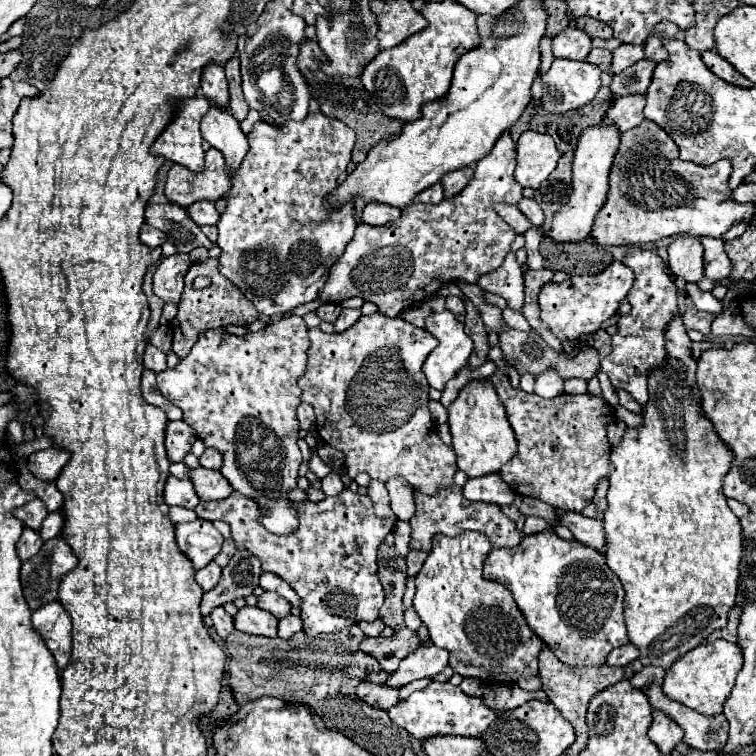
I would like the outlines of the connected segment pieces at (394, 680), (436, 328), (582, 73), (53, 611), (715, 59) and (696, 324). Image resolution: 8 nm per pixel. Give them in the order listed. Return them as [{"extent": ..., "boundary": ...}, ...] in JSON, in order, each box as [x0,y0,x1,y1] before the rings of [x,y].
[{"extent":[387,646,449,688],"boundary":[[[423,646],[417,648],[417,652],[411,652],[405,656],[395,672],[387,678],[387,686],[391,688],[403,688],[405,684],[419,680],[419,678],[431,678],[439,674],[449,662],[449,652],[437,648],[437,646]]]},{"extent":[423,310,473,390],"boundary":[[[447,310],[429,314],[423,328],[439,340],[439,346],[427,356],[423,364],[423,374],[427,376],[431,388],[443,390],[445,382],[467,364],[473,350],[473,340],[465,334],[463,324]]]},{"extent":[541,58,601,114],"boundary":[[[557,58],[541,78],[549,90],[541,96],[541,108],[551,114],[589,104],[601,86],[601,70],[597,66],[563,58]]]},{"extent":[31,600,71,672],"boundary":[[[57,600],[45,604],[33,612],[31,626],[39,632],[45,646],[53,654],[57,670],[63,672],[71,656],[71,618],[65,608]]]},{"extent":[701,50,755,88],"boundary":[[[709,50],[709,52],[703,52],[701,56],[703,56],[705,66],[713,74],[717,74],[721,80],[725,80],[725,82],[729,82],[733,86],[739,86],[739,88],[753,88],[755,86],[755,84],[749,84],[749,80],[745,80],[745,76],[739,76],[739,72],[735,68],[731,68],[725,58],[717,56],[717,52]]]},{"extent":[683,298,715,336],"boundary":[[[687,298],[687,310],[683,314],[683,324],[687,328],[695,328],[695,330],[699,330],[699,332],[703,332],[703,334],[709,336],[709,328],[711,328],[713,318],[715,318],[713,314],[705,314],[705,312],[699,312],[697,308],[693,308],[691,300]]]}]

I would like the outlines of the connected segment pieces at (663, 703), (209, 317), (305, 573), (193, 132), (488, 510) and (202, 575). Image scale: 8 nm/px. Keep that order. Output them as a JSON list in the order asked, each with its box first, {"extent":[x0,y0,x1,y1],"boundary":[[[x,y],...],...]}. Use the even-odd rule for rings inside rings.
[{"extent":[647,684,728,750],"boundary":[[[651,684],[647,698],[655,710],[665,712],[671,716],[685,732],[683,742],[695,750],[717,750],[725,746],[725,740],[728,738],[728,722],[723,713],[709,718],[703,716],[695,710],[689,710],[687,706],[681,706],[679,702],[669,700],[659,684]]]},{"extent":[173,258,259,358],"boundary":[[[209,258],[205,262],[195,262],[187,276],[185,276],[185,290],[181,294],[179,300],[179,312],[175,316],[175,332],[173,332],[173,352],[177,354],[177,358],[185,358],[189,354],[189,350],[193,348],[197,336],[209,328],[219,328],[219,326],[249,326],[255,320],[259,320],[259,312],[255,310],[255,306],[239,292],[239,288],[235,288],[229,280],[225,280],[225,276],[219,274],[217,270],[217,260]],[[197,276],[209,276],[213,280],[213,284],[205,290],[195,290],[193,288],[193,280]]]},{"extent":[195,490,397,636],"boundary":[[[343,490],[339,496],[325,498],[317,504],[313,502],[293,502],[293,508],[297,508],[299,514],[299,528],[287,536],[275,536],[267,532],[261,526],[261,508],[253,504],[253,500],[247,500],[247,496],[241,496],[239,492],[233,492],[231,496],[217,500],[217,502],[199,502],[195,506],[195,514],[201,520],[223,520],[231,528],[231,538],[235,540],[237,550],[247,550],[253,556],[257,556],[263,564],[265,572],[273,572],[279,578],[283,578],[301,598],[301,620],[303,620],[303,632],[307,636],[317,636],[321,632],[339,632],[351,624],[357,624],[361,620],[373,622],[379,618],[379,608],[383,606],[383,586],[377,576],[377,548],[381,540],[393,532],[393,526],[397,520],[391,518],[379,518],[375,516],[373,504],[369,496],[361,496],[351,490]]]},{"extent":[151,98,209,172],"boundary":[[[189,98],[177,104],[179,112],[151,146],[151,154],[163,156],[193,172],[203,170],[203,138],[199,124],[209,110],[205,98]]]},{"extent":[409,484,523,552],"boundary":[[[453,484],[449,488],[441,488],[437,496],[425,496],[423,492],[413,490],[415,498],[415,516],[409,520],[411,522],[411,550],[421,550],[421,552],[431,552],[433,546],[433,536],[435,534],[445,534],[445,536],[457,536],[465,530],[481,532],[489,538],[491,546],[495,548],[515,548],[523,540],[523,532],[515,528],[515,522],[509,520],[499,504],[491,502],[473,502],[463,496],[463,488]]]},{"extent":[195,562,221,592],"boundary":[[[215,562],[207,564],[205,568],[197,570],[197,574],[195,574],[197,584],[199,584],[205,592],[207,592],[207,590],[211,590],[211,588],[215,588],[215,586],[217,586],[217,582],[219,582],[219,578],[221,578],[221,568],[219,568]]]}]

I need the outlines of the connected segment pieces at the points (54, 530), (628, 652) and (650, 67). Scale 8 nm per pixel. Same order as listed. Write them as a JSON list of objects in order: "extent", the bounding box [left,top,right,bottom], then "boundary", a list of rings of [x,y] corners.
[{"extent":[39,512,63,542],"boundary":[[[51,512],[43,520],[43,524],[39,528],[39,536],[41,536],[41,540],[47,542],[49,538],[57,536],[61,532],[61,528],[63,528],[63,516],[61,516],[61,512]]]},{"extent":[607,644,639,666],"boundary":[[[627,644],[627,646],[621,646],[621,648],[615,648],[609,656],[607,656],[607,664],[611,666],[627,666],[629,662],[637,660],[639,658],[639,652],[633,644]]]},{"extent":[611,60,655,98],"boundary":[[[639,60],[633,66],[625,68],[621,74],[613,74],[613,82],[611,82],[613,98],[631,96],[631,94],[643,96],[647,92],[647,86],[651,84],[653,70],[655,70],[655,62]]]}]

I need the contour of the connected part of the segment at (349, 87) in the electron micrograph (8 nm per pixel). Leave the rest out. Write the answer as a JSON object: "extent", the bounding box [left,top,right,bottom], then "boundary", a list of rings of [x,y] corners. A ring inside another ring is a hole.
{"extent":[299,40,403,164],"boundary":[[[305,40],[301,44],[301,54],[299,54],[299,68],[301,72],[305,72],[305,78],[309,82],[309,88],[311,88],[311,96],[319,100],[321,104],[321,112],[325,116],[331,116],[331,118],[337,118],[341,122],[345,122],[349,128],[355,130],[357,134],[357,142],[355,142],[355,148],[353,148],[353,162],[359,164],[365,160],[367,152],[381,140],[391,140],[393,136],[399,136],[401,128],[403,128],[403,122],[397,122],[397,120],[391,120],[387,118],[385,114],[379,112],[377,104],[373,104],[373,96],[369,96],[369,92],[365,92],[361,80],[337,80],[333,76],[325,76],[325,72],[321,72],[321,64],[325,62],[325,56],[319,48],[317,42],[313,40]]]}

